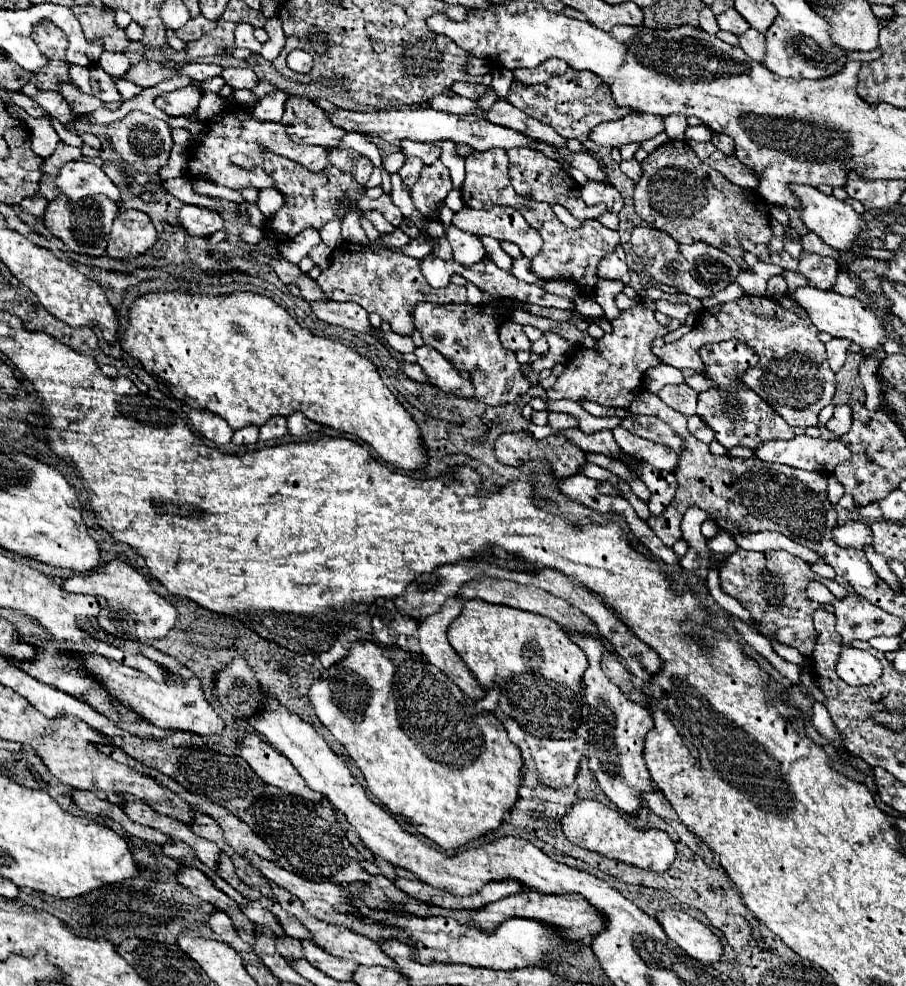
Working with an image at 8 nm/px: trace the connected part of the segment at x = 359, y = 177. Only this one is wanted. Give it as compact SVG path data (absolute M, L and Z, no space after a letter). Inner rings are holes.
M358 157L354 179L356 179L356 183L358 183L360 187L366 185L366 181L368 181L368 177L370 177L370 173L372 173L372 167L374 167L374 165L372 165L372 161L370 161L368 157Z

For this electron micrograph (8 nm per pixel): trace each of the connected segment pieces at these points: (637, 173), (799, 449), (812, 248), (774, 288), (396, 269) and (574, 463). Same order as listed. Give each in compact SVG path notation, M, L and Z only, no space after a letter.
M630 159L630 161L622 161L620 163L620 171L628 177L628 179L632 179L634 183L642 177L642 169L640 169L640 163L636 161L636 159Z
M808 435L802 437L794 437L790 441L770 441L770 443L762 443L762 447L756 447L754 455L766 463L782 463L782 465L790 465L790 467L800 467L804 471L816 471L816 473L832 473L834 467L838 463L844 463L850 459L850 449L834 439L834 441L824 441L824 439L812 439Z
M806 233L802 239L802 249L804 251L810 251L810 253L818 253L822 257L834 257L838 263L842 261L842 255L838 251L834 251L830 245L826 245L818 235L814 233Z
M772 277L768 281L768 289L766 289L766 297L774 299L774 301L780 301L784 297L784 291L786 291L786 281L782 277Z
M342 241L334 253L332 263L328 271L322 271L316 279L318 287L326 293L328 299L334 301L356 301L366 311L374 311L382 317L382 321L390 323L392 331L398 335L412 335L414 331L414 319L412 311L418 303L430 301L430 303L466 303L464 287L448 285L444 289L434 289L426 283L426 279L420 273L420 261L382 249L378 253L368 251L362 245Z
M524 431L500 435L498 441L494 443L494 455L502 465L512 465L512 467L520 467L526 461L544 459L544 461L550 463L550 469L552 469L554 477L570 477L570 475L578 473L580 467L586 463L586 453L578 445L574 445L570 439L566 439L562 435L550 435L546 439L532 439Z

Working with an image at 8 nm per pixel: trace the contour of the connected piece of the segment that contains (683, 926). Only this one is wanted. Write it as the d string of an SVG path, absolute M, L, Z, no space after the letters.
M658 911L656 921L662 925L668 939L672 939L692 959L698 959L706 965L722 959L722 945L718 937L706 925L692 919L684 911Z

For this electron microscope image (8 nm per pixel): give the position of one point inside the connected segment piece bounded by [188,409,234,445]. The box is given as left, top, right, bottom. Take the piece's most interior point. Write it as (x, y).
(211, 427)

